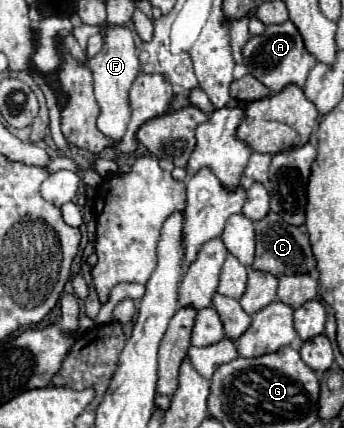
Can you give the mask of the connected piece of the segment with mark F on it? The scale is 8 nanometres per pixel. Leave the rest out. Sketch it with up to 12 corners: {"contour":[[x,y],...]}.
{"contour":[[111,25],[87,59],[97,129],[121,141],[139,73],[133,33]]}

